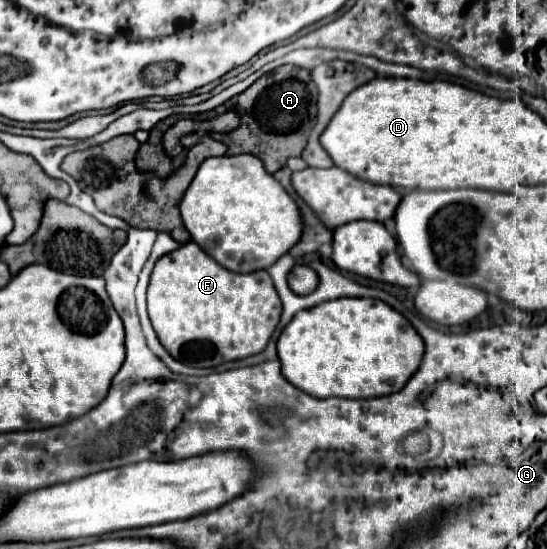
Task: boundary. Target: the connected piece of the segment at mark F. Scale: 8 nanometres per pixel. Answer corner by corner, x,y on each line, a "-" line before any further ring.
186,241
186,243
182,243
176,251
172,251
172,253
168,253
168,255
164,255
162,259
158,259
156,265
154,265
152,277
150,277
150,285
148,285
148,315
150,315
152,327
154,327
154,331
156,331
158,339
160,339
160,343
162,343
162,347
164,347
176,361
180,361
180,363
184,363
184,365
190,365
190,367
216,367
216,365
220,365
220,359
222,359
222,361
236,361
236,359
244,359
244,357
250,357
250,355
260,353
260,351
266,347
268,339
272,337
272,333
274,333
274,329
276,329
276,325
278,325
278,321
280,321
280,313
282,313
280,297
278,297
278,293
276,293
276,289
274,289
274,285
272,285
272,281
270,281
270,275
268,275
266,271
254,271
254,273
246,273
246,275
228,271
228,269
224,269
222,265
218,265
212,257
208,257
194,241

